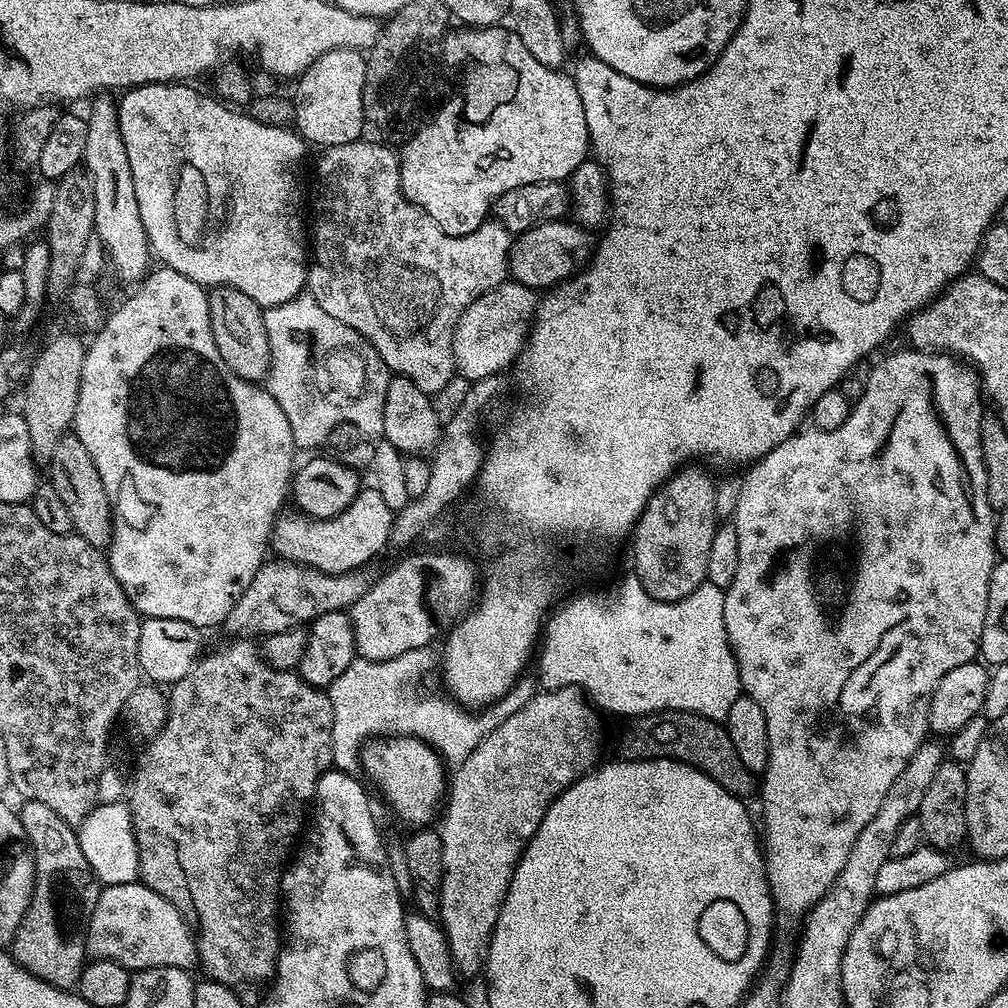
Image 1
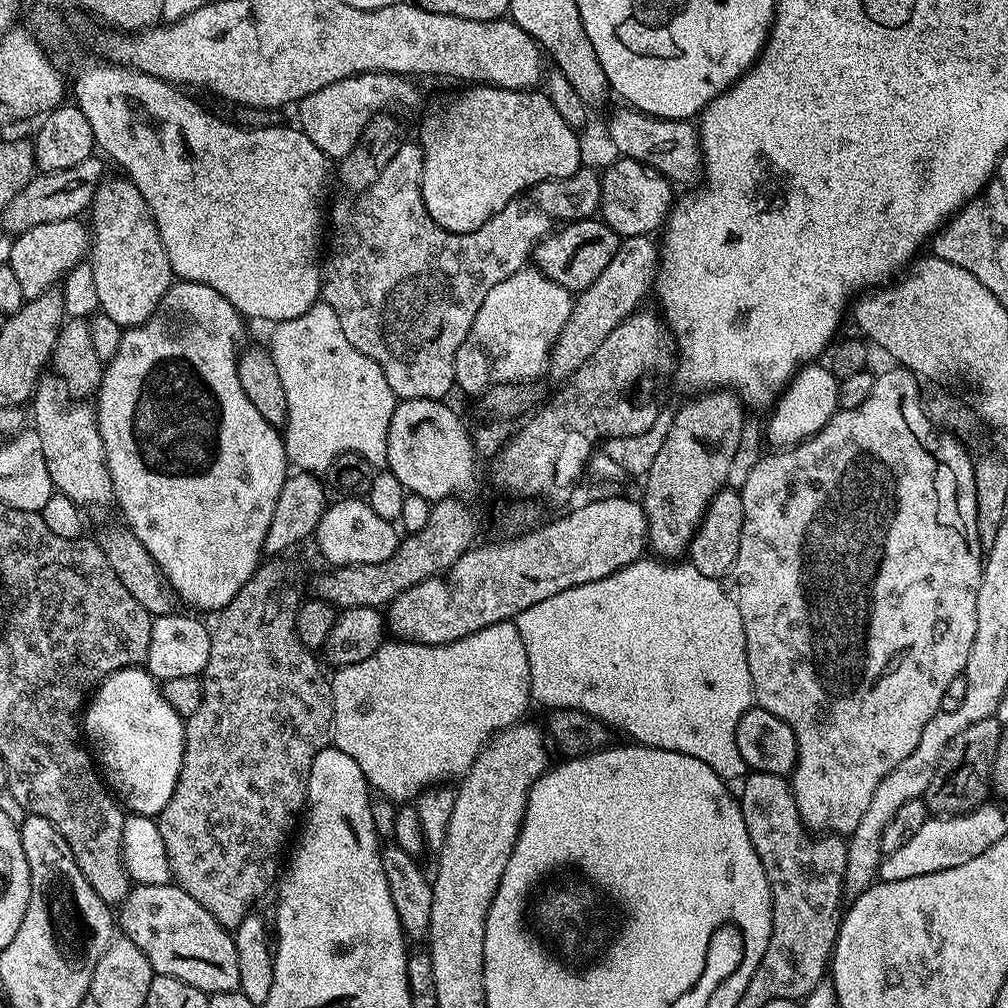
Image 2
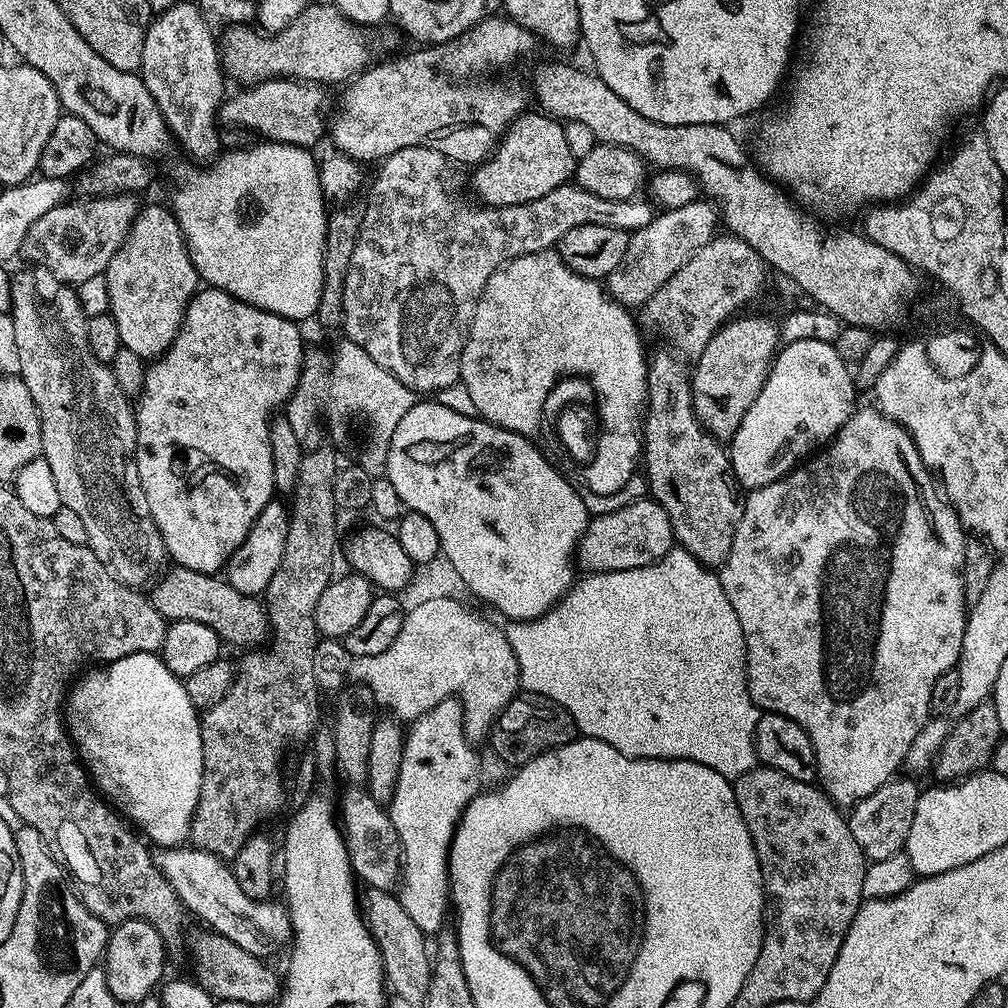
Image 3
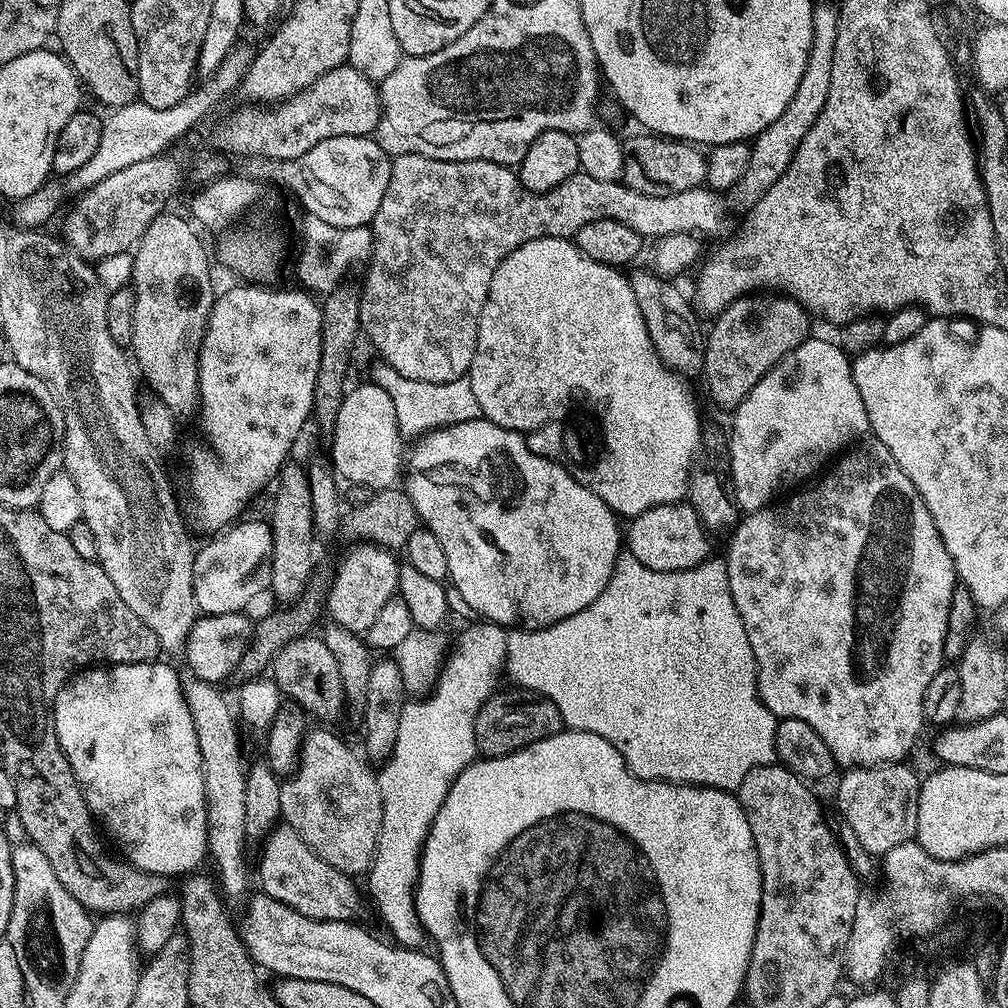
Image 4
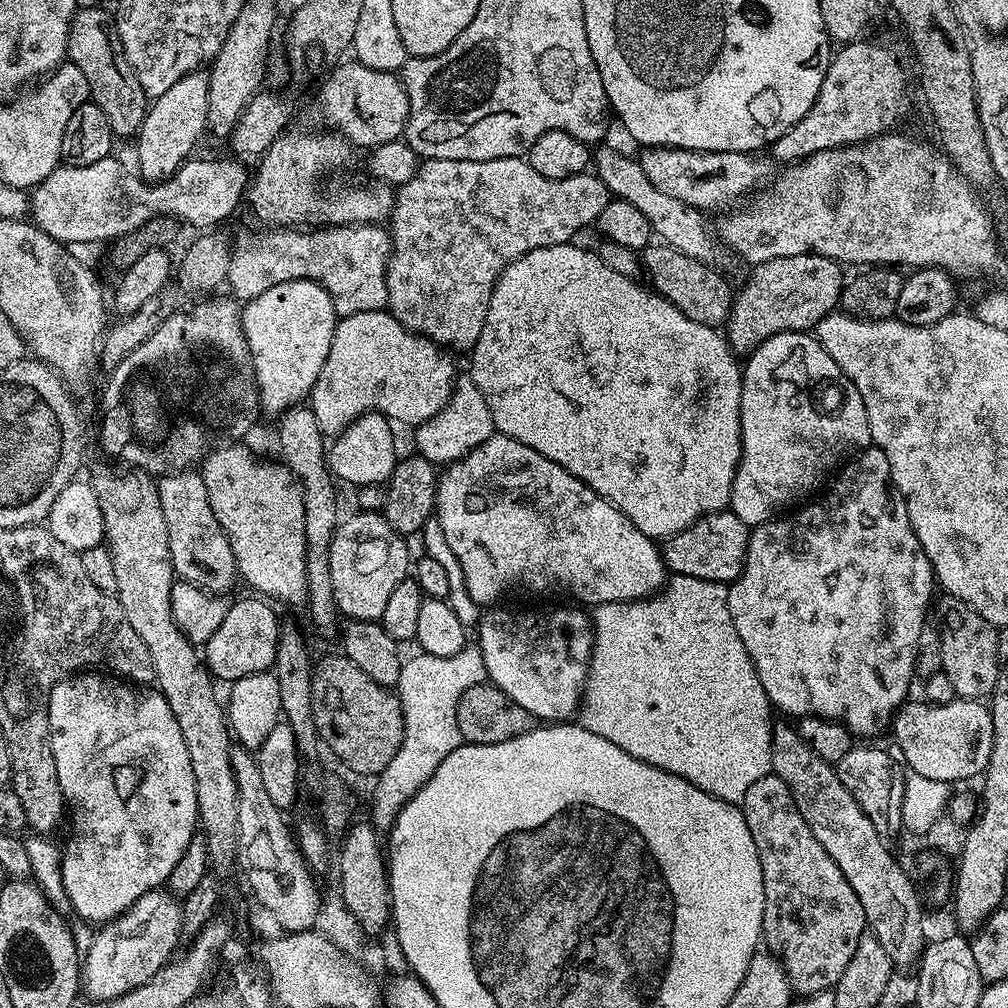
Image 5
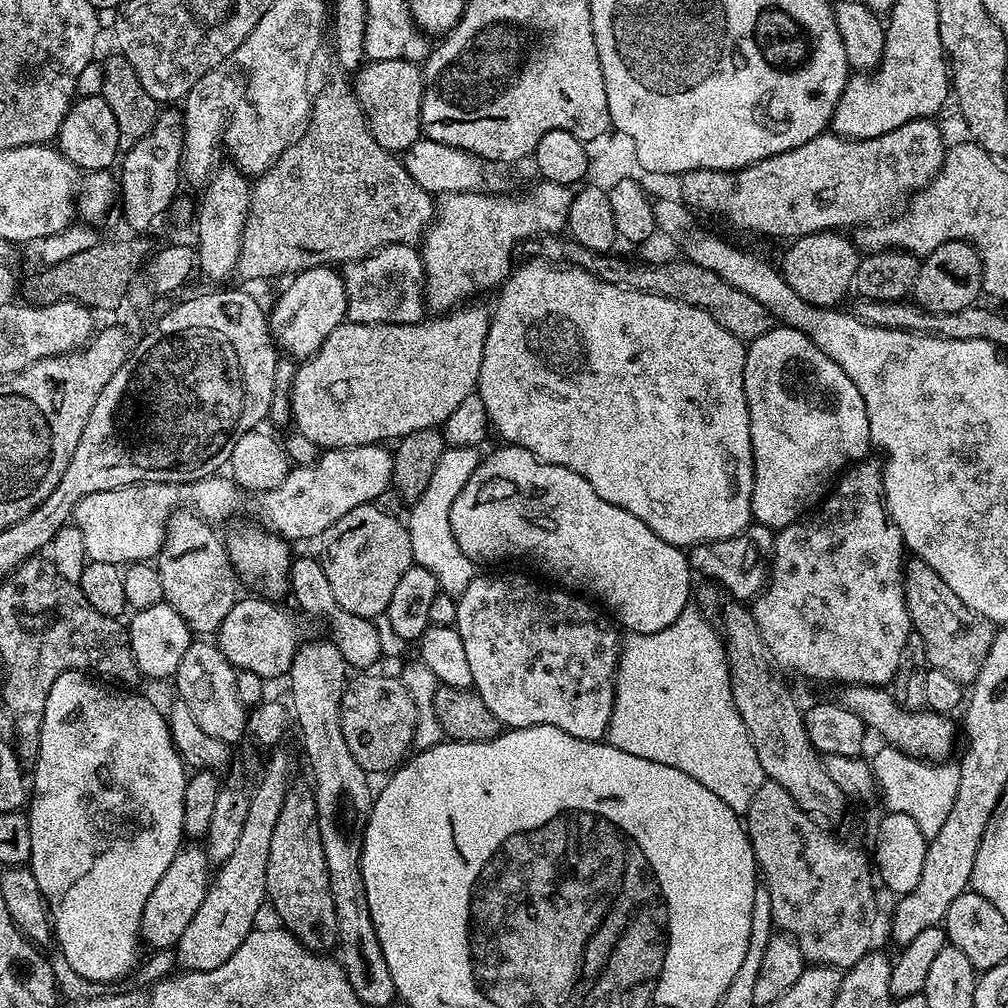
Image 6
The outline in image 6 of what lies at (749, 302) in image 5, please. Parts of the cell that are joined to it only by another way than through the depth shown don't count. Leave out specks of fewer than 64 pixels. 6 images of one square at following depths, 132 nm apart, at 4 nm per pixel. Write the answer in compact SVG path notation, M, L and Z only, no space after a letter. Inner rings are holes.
M829 230L815 232L809 236L798 236L784 252L784 261L778 267L784 273L786 282L794 294L798 294L806 302L817 304L820 308L839 305L839 300L854 288L856 271L862 256L855 243L848 240L843 231Z

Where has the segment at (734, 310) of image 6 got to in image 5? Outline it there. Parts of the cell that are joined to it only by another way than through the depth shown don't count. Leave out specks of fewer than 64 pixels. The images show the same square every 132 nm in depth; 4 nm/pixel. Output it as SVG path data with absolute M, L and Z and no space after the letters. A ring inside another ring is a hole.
M653 242L642 252L642 272L645 277L648 275L649 282L653 284L649 284L651 287L679 312L686 314L686 318L719 329L728 323L734 288L716 270L713 265L690 258L690 254L682 254L682 250L674 250L663 242Z

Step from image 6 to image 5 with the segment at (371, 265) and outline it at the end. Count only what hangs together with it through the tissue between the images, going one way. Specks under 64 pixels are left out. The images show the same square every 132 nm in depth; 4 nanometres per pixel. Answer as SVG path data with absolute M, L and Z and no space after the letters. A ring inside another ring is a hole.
M353 224L331 225L319 229L276 228L273 234L263 238L256 232L244 232L230 246L227 287L239 301L247 302L282 282L310 280L318 282L331 295L339 317L365 313L366 310L382 310L387 305L388 287L386 274L392 254L391 233L381 225Z

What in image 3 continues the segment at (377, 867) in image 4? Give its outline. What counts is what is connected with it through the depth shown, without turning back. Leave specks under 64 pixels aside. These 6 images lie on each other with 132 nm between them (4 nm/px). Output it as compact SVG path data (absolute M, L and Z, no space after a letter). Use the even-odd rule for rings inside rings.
M455 697L444 699L438 706L432 707L426 714L413 721L405 733L402 767L388 811L402 848L402 883L399 885L398 895L406 914L409 914L418 928L428 936L437 935L445 927L451 897L448 880L449 846L465 806L479 795L482 786L480 760L473 748L475 747L471 741L465 737L464 709Z

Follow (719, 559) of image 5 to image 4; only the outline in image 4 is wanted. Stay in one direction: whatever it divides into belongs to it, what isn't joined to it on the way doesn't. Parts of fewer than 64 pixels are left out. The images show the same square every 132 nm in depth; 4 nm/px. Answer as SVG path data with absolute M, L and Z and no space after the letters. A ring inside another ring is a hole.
M687 502L654 506L642 514L631 517L626 528L626 548L633 558L650 570L677 572L687 568L696 568L701 562L709 559L709 533L704 523L698 518L692 505Z

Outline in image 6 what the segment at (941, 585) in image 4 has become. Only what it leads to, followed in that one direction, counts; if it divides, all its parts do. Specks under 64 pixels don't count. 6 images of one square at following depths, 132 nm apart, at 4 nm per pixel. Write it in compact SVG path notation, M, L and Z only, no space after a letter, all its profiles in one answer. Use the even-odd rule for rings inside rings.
M865 458L849 467L835 481L834 487L824 497L822 503L807 518L794 521L790 526L779 529L772 542L772 558L768 583L764 591L751 601L750 611L757 624L762 642L768 648L768 655L774 661L775 667L781 673L793 672L804 680L817 680L820 684L870 684L873 686L891 685L898 670L898 660L902 655L902 648L906 645L908 635L914 631L912 619L908 613L908 603L904 597L904 574L906 571L906 549L904 539L888 517L888 507L884 505L884 469L879 459Z

